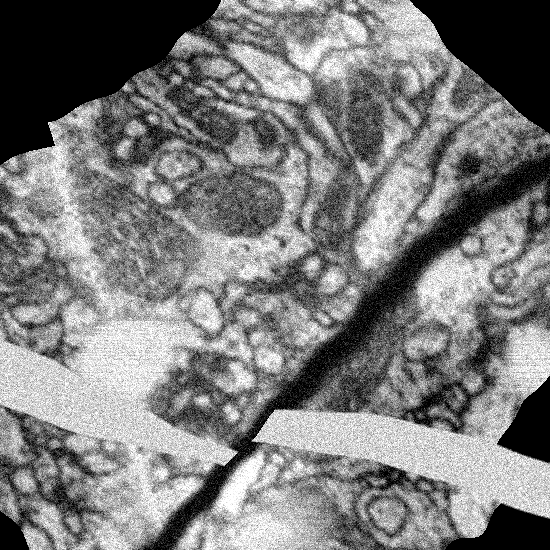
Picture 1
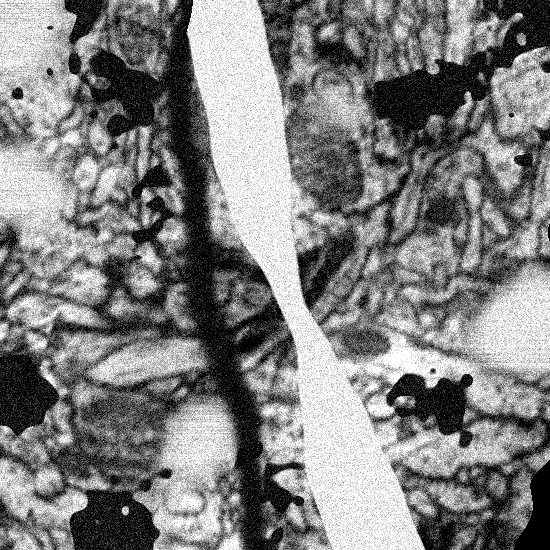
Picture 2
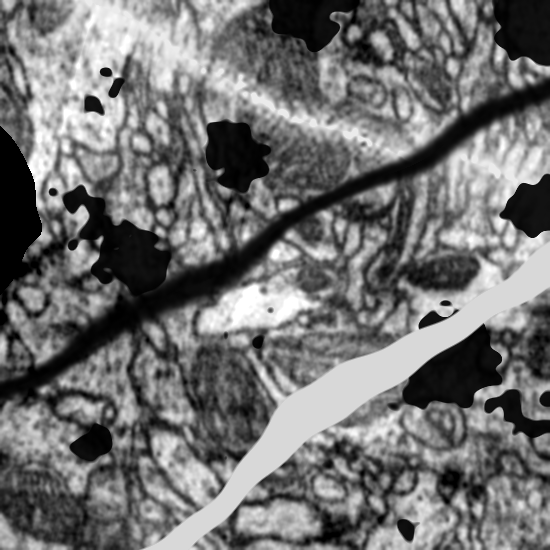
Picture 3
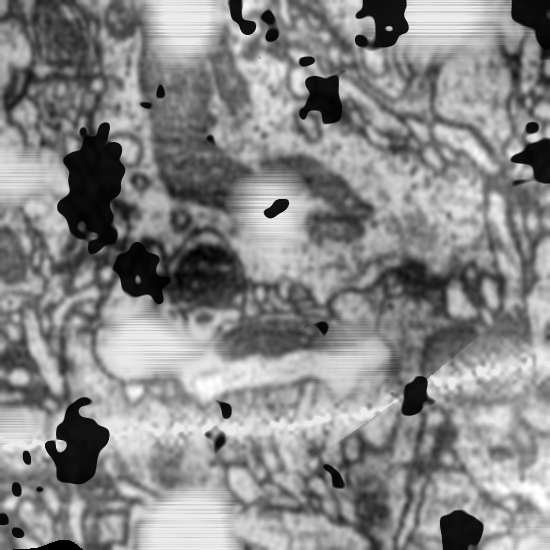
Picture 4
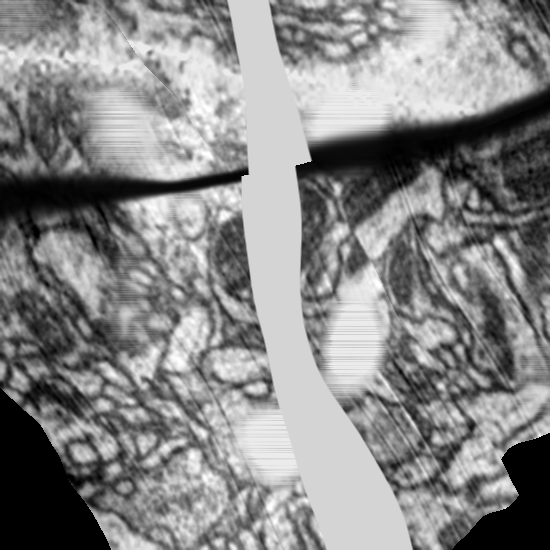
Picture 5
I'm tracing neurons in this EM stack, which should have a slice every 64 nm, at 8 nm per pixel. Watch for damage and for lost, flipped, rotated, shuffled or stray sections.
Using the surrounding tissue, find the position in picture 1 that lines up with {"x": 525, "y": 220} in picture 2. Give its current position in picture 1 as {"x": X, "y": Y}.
{"x": 413, "y": 57}

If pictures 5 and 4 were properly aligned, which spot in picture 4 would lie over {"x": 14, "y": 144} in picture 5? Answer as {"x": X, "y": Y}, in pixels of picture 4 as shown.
{"x": 92, "y": 10}

